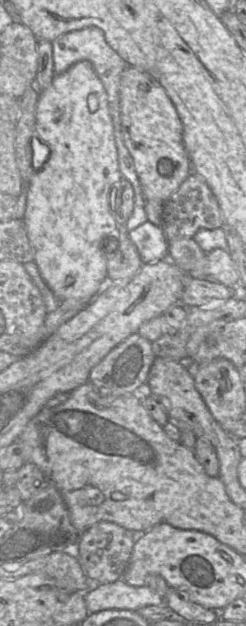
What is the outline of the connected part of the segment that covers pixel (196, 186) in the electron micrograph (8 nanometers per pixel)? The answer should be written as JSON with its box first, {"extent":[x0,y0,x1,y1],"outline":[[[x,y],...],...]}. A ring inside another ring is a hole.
{"extent":[161,172,224,242],"outline":[[[191,172],[179,188],[163,203],[161,228],[168,242],[193,238],[200,229],[223,228],[224,221],[218,200],[204,177]]]}

